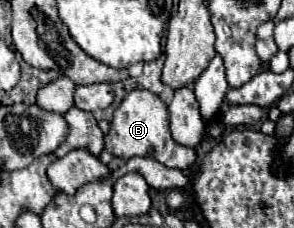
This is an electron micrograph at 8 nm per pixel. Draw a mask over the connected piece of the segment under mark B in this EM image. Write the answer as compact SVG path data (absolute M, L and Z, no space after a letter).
M132 90L118 110L114 110L114 118L110 124L110 132L106 134L106 150L122 160L128 160L132 156L150 156L158 162L162 162L168 168L188 170L196 162L196 152L188 146L176 144L170 136L168 128L168 108L160 100L158 94L150 90Z

